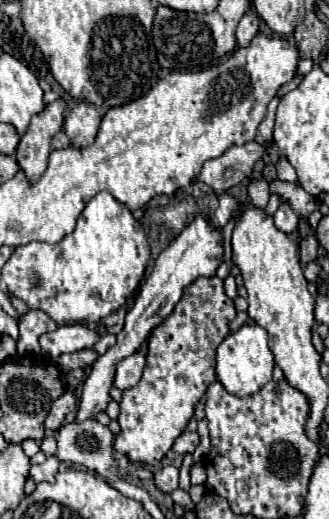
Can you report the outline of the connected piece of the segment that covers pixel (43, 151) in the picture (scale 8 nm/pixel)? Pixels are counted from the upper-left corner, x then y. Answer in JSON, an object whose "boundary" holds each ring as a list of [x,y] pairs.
{"boundary":[[[57,97],[39,115],[35,115],[19,141],[17,163],[31,181],[37,181],[47,169],[47,157],[51,153],[51,137],[61,131],[67,101]]]}

